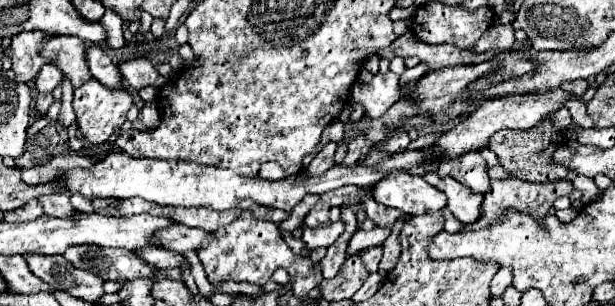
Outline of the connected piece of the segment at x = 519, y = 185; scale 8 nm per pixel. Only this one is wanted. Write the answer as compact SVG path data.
M508 175L506 179L492 179L490 181L490 189L488 193L484 193L484 203L482 203L482 217L480 217L480 225L488 225L492 223L492 219L500 219L506 211L506 207L514 207L518 211L524 211L528 215L540 217L546 215L548 209L552 207L552 203L562 197L568 195L572 191L572 183L568 179L562 179L558 183L528 183L524 179L516 179L516 175Z

